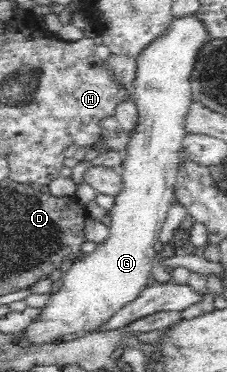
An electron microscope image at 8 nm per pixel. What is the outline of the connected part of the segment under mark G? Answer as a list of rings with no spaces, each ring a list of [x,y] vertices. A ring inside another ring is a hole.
[[[197,16],[190,17],[187,19],[177,20],[171,24],[171,27],[163,34],[163,36],[159,36],[157,40],[153,40],[145,50],[143,50],[142,55],[139,56],[137,61],[137,72],[136,72],[136,80],[134,81],[134,100],[133,102],[136,104],[137,110],[139,111],[139,126],[135,128],[135,132],[133,135],[130,135],[129,142],[129,154],[123,158],[123,162],[121,164],[120,170],[123,175],[123,190],[116,197],[114,197],[114,205],[107,211],[111,216],[111,224],[109,224],[109,238],[105,240],[105,242],[101,242],[101,244],[96,244],[95,250],[89,253],[86,257],[82,259],[76,259],[69,270],[64,274],[62,281],[63,284],[61,288],[59,288],[58,292],[52,293],[49,298],[49,302],[47,302],[47,306],[44,306],[43,312],[39,314],[39,320],[30,324],[29,328],[23,332],[23,335],[29,339],[29,345],[39,345],[43,343],[53,342],[57,337],[65,336],[66,334],[73,334],[80,330],[85,330],[87,332],[91,332],[97,325],[100,325],[102,322],[105,322],[117,309],[120,309],[124,304],[135,300],[140,294],[142,290],[145,290],[149,286],[149,276],[151,276],[151,268],[153,267],[153,262],[155,262],[155,258],[157,258],[157,251],[153,249],[153,246],[159,242],[159,234],[161,234],[161,229],[165,224],[165,216],[167,216],[167,211],[171,208],[171,202],[174,198],[174,194],[172,191],[172,186],[175,182],[175,173],[176,168],[178,167],[178,162],[183,160],[183,154],[181,153],[183,146],[183,139],[185,131],[183,130],[185,113],[187,112],[189,103],[193,101],[193,97],[191,97],[191,85],[189,82],[191,80],[191,71],[193,70],[193,65],[195,62],[195,57],[197,56],[199,48],[202,47],[204,42],[209,40],[207,36],[207,32],[201,24],[201,21],[197,19]]]

